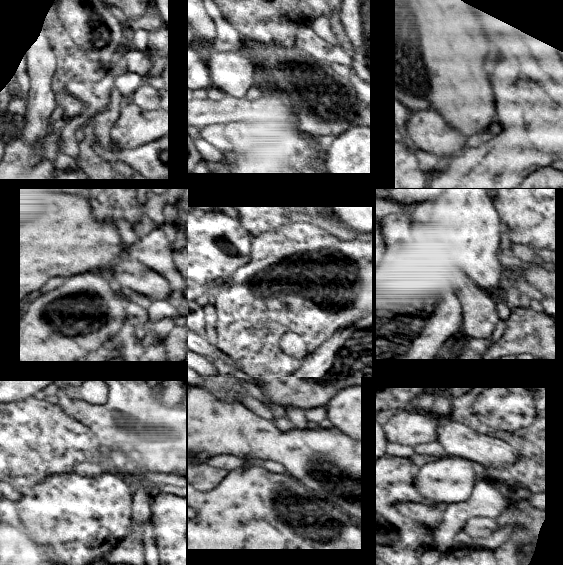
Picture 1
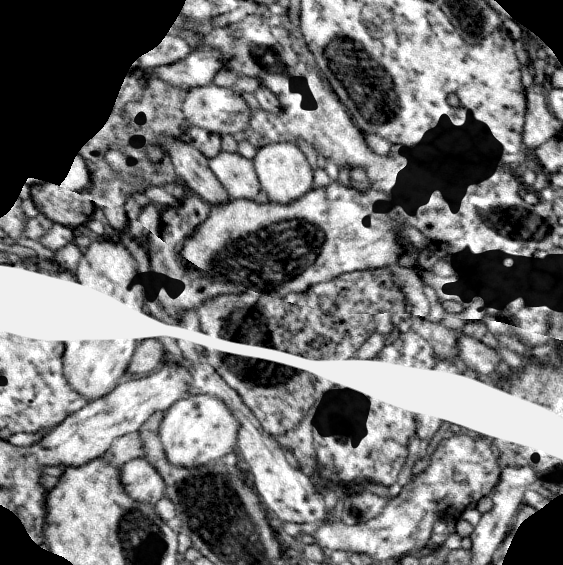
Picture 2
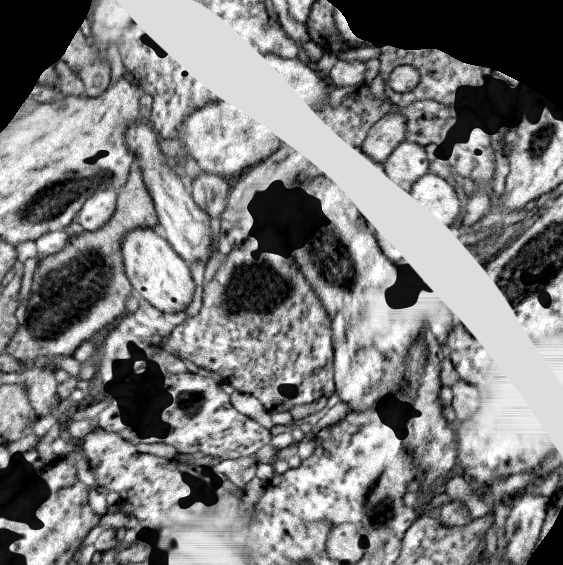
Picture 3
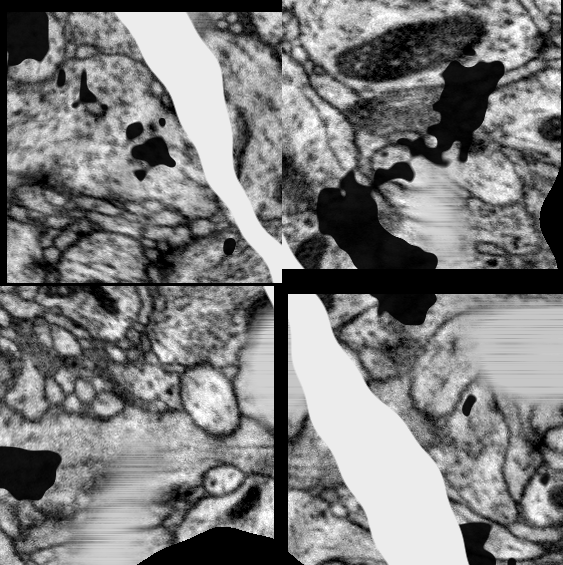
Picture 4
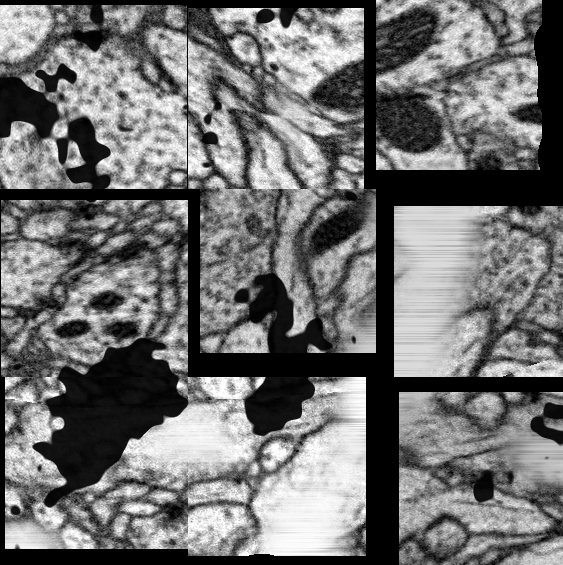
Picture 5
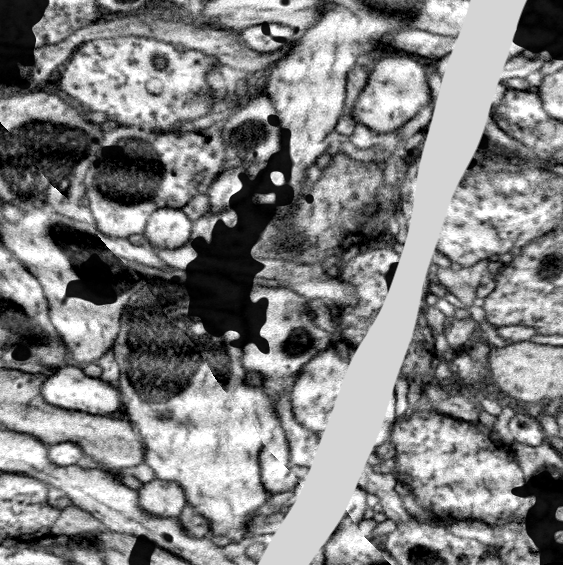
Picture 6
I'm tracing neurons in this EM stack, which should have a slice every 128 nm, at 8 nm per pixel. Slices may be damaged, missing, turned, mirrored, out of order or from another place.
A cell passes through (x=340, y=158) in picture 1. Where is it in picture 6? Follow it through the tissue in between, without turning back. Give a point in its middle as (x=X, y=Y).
(x=324, y=393)

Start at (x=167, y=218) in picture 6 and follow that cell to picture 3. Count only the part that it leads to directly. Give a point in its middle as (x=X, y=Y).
(x=433, y=202)

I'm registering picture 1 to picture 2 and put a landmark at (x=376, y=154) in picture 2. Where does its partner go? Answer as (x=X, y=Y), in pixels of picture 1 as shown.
(x=272, y=455)

